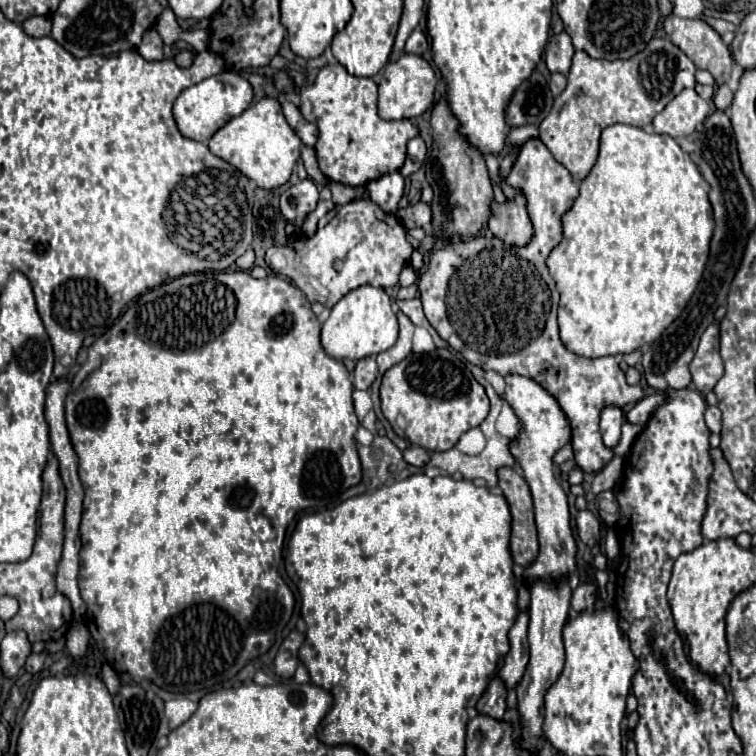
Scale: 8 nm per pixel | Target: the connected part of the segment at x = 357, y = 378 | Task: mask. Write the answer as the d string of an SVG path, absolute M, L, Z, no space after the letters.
M371 357L359 359L357 365L355 365L355 371L353 371L353 385L355 385L355 389L369 389L371 383L375 381L375 377L377 377L377 363L375 363L375 359L371 359Z

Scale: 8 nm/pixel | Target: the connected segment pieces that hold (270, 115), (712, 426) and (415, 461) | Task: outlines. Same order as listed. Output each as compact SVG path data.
M271 97L257 101L255 105L245 109L241 115L233 117L207 141L207 147L211 149L213 155L237 167L261 189L275 189L289 181L291 171L301 155L301 145L303 145L301 139L283 117L279 101Z
M707 407L705 423L707 423L711 433L719 433L721 431L721 411L719 411L719 407Z
M409 447L403 451L403 459L413 467L425 467L429 461L429 453L421 447Z

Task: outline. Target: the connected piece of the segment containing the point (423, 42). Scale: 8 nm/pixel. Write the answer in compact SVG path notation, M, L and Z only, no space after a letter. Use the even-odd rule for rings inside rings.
M417 27L417 29L409 35L409 39L407 39L407 43L405 43L405 53L423 55L427 49L429 49L427 35L425 35L425 31L423 31L421 27Z

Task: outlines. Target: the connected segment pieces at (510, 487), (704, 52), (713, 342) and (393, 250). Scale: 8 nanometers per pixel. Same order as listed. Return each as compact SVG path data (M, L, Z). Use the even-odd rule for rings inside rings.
M501 467L497 475L499 475L499 487L503 489L503 495L513 515L511 557L517 565L527 567L537 557L539 551L529 485L523 479L523 475L513 467Z
M669 15L663 21L663 27L669 39L695 63L697 69L709 71L717 85L729 81L733 57L713 27L703 19L681 19L675 15Z
M713 321L701 335L701 343L699 343L699 349L695 351L689 371L691 371L695 387L701 393L713 391L715 383L723 375L723 361L719 355L719 323L717 321Z
M351 201L343 207L339 207L337 215L313 237L307 237L305 233L297 233L289 239L289 243L271 247L265 255L267 265L283 277L289 277L311 303L319 301L323 307L331 309L341 297L345 297L349 291L361 287L361 285L373 285L373 287L395 287L399 283L401 269L411 261L413 245L407 241L407 231L401 225L401 221L393 215L387 215L381 211L373 201Z

